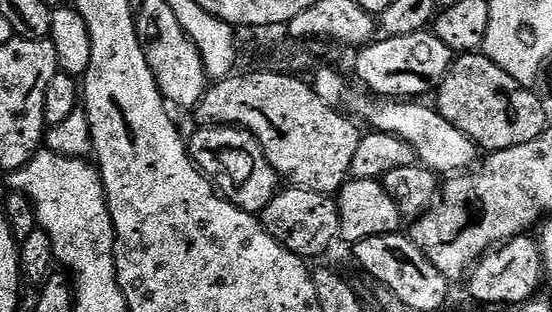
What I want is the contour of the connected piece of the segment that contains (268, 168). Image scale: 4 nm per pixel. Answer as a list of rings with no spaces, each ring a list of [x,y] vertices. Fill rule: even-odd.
[[[209,125],[207,128],[217,131],[209,135],[211,139],[225,139],[225,143],[233,147],[233,151],[219,151],[217,147],[187,147],[190,157],[193,158],[198,169],[213,182],[221,196],[251,214],[260,214],[261,210],[268,207],[271,199],[279,192],[278,175],[268,159],[266,150],[262,149],[262,142],[248,129],[234,127],[232,131],[225,133],[223,125],[221,125],[221,131],[219,131],[219,125]],[[229,139],[239,139],[239,143],[237,141],[231,143]],[[235,148],[239,151],[235,151]],[[249,155],[255,157],[253,163],[245,161]]]

